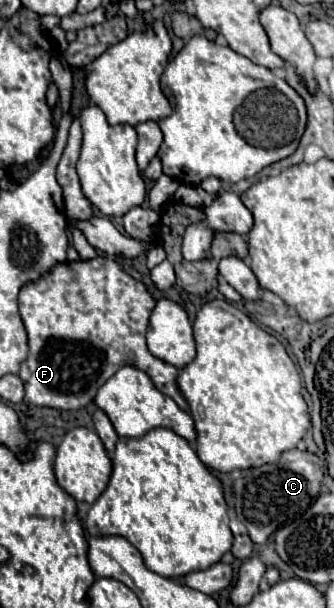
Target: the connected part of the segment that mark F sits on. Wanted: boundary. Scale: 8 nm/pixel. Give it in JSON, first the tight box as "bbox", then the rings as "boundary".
{"bbox":[18,257,188,411],"boundary":[[[96,257],[88,261],[80,259],[74,263],[66,261],[62,265],[56,265],[56,269],[46,273],[42,279],[22,287],[18,301],[20,301],[20,317],[28,331],[28,345],[30,345],[28,359],[20,365],[18,373],[20,379],[24,381],[26,401],[40,407],[54,407],[64,411],[86,407],[96,395],[96,389],[106,379],[110,379],[120,365],[134,363],[136,367],[140,367],[150,375],[158,391],[172,397],[182,411],[188,411],[188,403],[176,383],[178,369],[154,357],[146,347],[146,329],[156,301],[150,297],[148,289],[132,275],[128,275],[114,259]]]}

